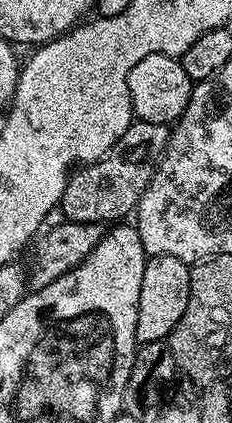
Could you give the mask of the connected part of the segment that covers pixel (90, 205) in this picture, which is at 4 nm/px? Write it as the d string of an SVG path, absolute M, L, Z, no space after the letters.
M135 119L115 142L112 154L71 171L60 205L63 217L77 224L102 224L106 220L118 222L129 217L126 215L137 209L148 182L154 177L154 169L166 151L167 139L167 125Z

